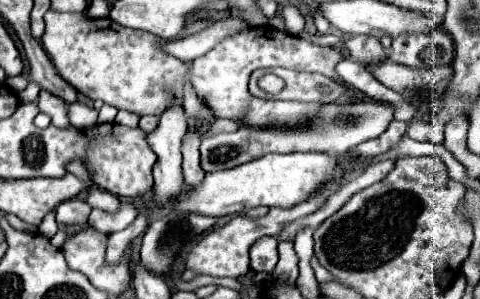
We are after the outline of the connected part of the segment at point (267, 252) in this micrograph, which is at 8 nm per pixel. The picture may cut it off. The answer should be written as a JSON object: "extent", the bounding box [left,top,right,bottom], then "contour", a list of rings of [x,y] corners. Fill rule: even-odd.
{"extent":[250,236,278,272],"contour":[[[264,236],[256,240],[250,248],[250,260],[252,260],[252,270],[254,272],[274,272],[274,266],[278,262],[278,250],[276,250],[276,240],[272,236]]]}

